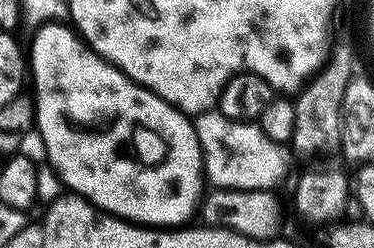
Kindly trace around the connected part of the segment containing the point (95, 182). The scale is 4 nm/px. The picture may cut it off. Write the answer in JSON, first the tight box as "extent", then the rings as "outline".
{"extent":[28,22,204,228],"outline":[[[48,22],[39,26],[33,31],[34,39],[28,46],[28,74],[34,77],[34,90],[32,97],[34,100],[34,116],[36,119],[36,134],[42,137],[42,146],[46,149],[45,161],[59,176],[63,187],[67,191],[73,192],[79,198],[84,198],[102,211],[103,214],[111,214],[117,218],[123,218],[125,222],[132,222],[139,226],[149,226],[151,228],[178,228],[190,217],[195,217],[200,203],[204,197],[202,182],[204,186],[204,167],[202,164],[202,145],[194,131],[193,121],[176,107],[170,106],[160,96],[156,96],[152,91],[146,90],[133,82],[127,74],[122,73],[117,66],[107,62],[106,59],[94,53],[81,37],[69,25],[59,22]]]}

